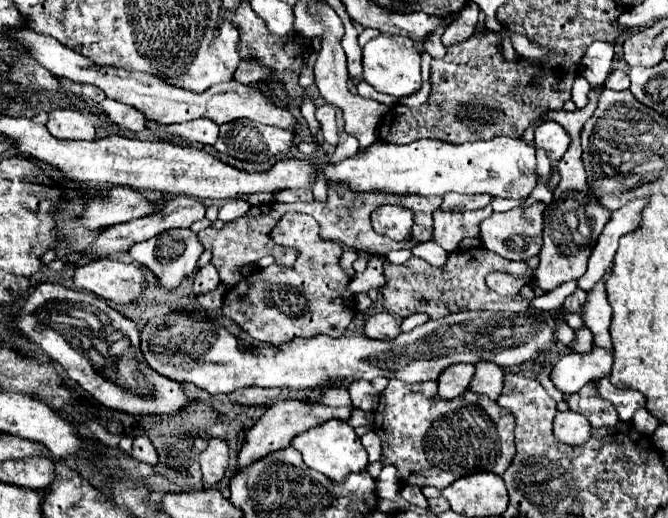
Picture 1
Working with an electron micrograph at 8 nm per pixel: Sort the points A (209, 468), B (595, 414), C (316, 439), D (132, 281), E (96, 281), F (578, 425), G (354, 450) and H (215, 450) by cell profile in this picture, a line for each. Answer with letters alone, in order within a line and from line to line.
A H
B
C G
D E
F

